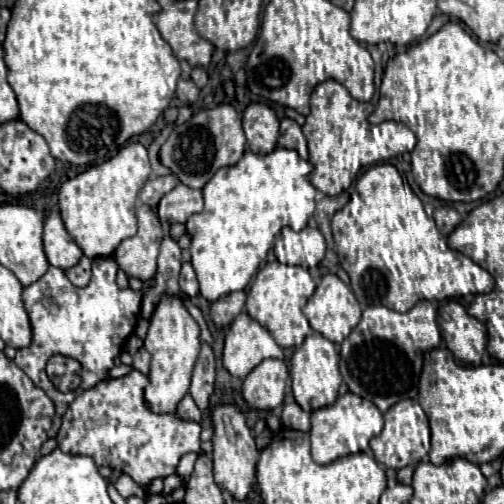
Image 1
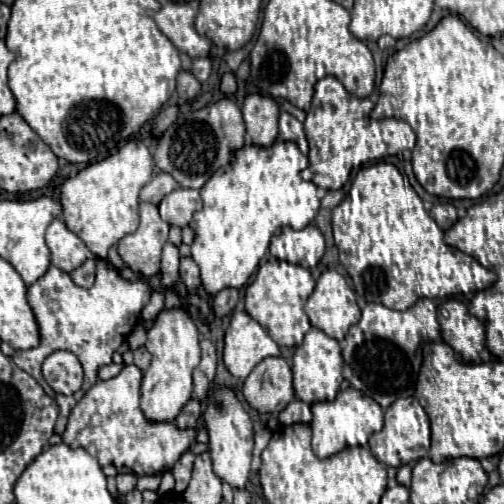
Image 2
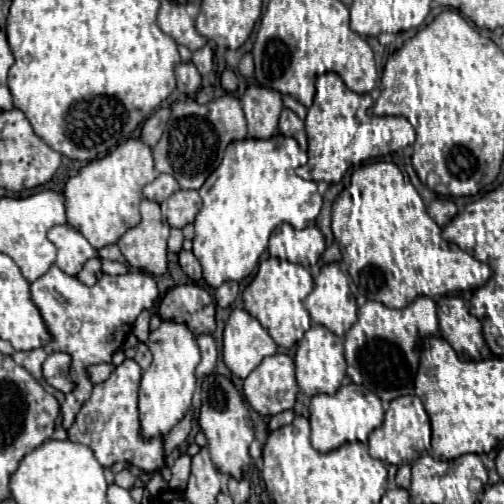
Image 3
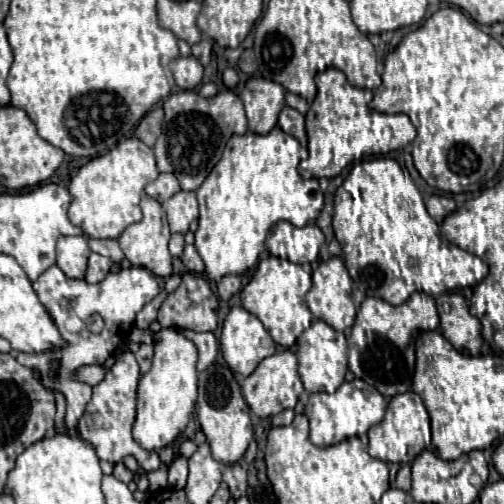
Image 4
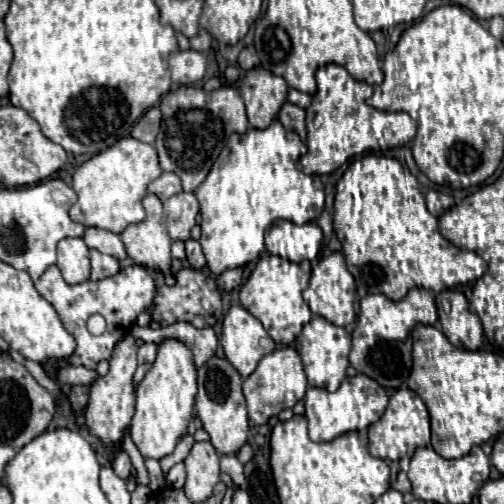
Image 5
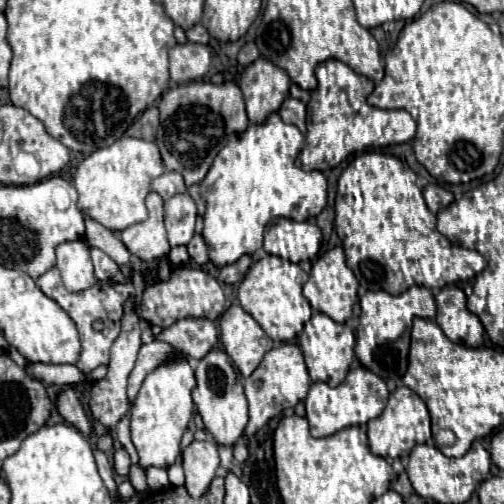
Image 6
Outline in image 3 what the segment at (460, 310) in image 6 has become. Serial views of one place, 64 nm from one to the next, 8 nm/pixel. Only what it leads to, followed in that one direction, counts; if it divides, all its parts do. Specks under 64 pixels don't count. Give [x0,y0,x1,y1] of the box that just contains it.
[438,296,484,360]

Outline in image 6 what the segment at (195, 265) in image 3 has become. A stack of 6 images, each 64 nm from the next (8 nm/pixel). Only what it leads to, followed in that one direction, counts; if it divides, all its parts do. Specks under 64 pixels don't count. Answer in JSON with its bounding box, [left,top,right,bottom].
[188,234,208,266]

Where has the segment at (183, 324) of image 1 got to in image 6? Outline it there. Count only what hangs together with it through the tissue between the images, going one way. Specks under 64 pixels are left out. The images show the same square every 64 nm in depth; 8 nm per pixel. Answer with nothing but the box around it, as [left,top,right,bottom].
[130,354,196,468]

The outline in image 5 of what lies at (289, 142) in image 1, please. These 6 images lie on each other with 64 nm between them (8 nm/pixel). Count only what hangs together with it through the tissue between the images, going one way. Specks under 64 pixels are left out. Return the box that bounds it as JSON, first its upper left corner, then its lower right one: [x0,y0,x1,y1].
[278,102,306,138]

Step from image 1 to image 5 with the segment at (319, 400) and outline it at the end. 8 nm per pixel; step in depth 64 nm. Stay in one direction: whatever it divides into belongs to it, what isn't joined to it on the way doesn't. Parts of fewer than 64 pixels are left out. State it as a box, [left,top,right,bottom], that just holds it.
[296,316,352,392]

